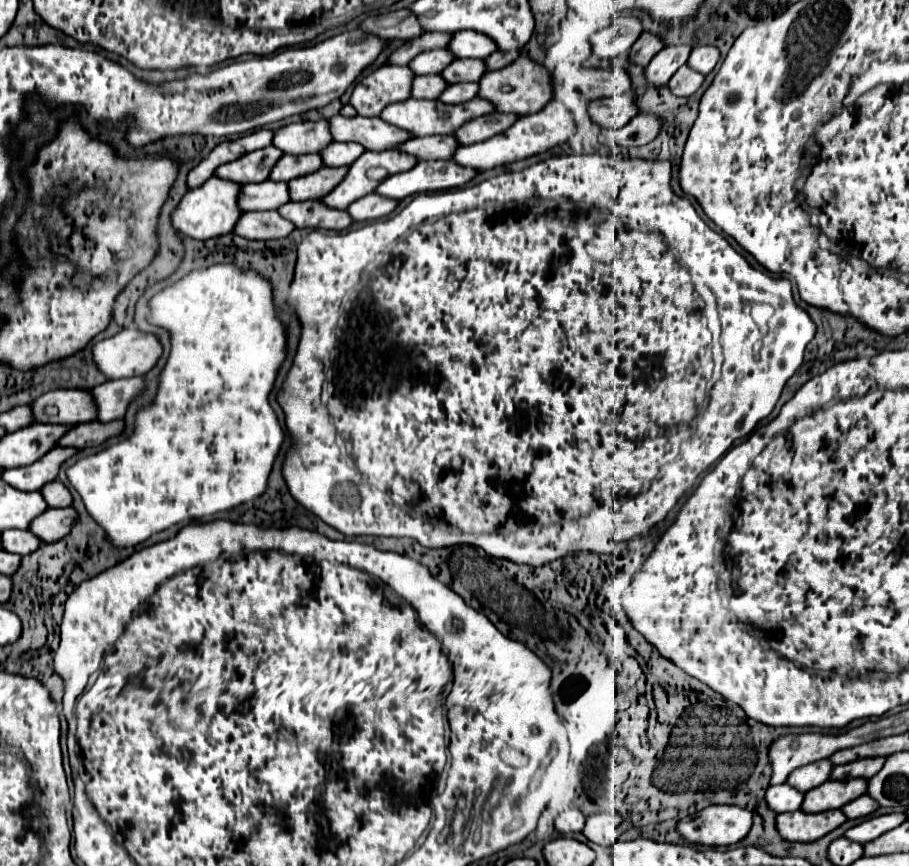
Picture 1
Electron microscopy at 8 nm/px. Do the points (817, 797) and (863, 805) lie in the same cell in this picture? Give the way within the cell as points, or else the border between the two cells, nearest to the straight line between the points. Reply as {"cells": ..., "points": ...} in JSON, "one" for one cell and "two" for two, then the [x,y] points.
{"cells":"two","points":[[840,809],[844,804],[848,804],[848,802],[852,802],[858,796],[867,793]]}

